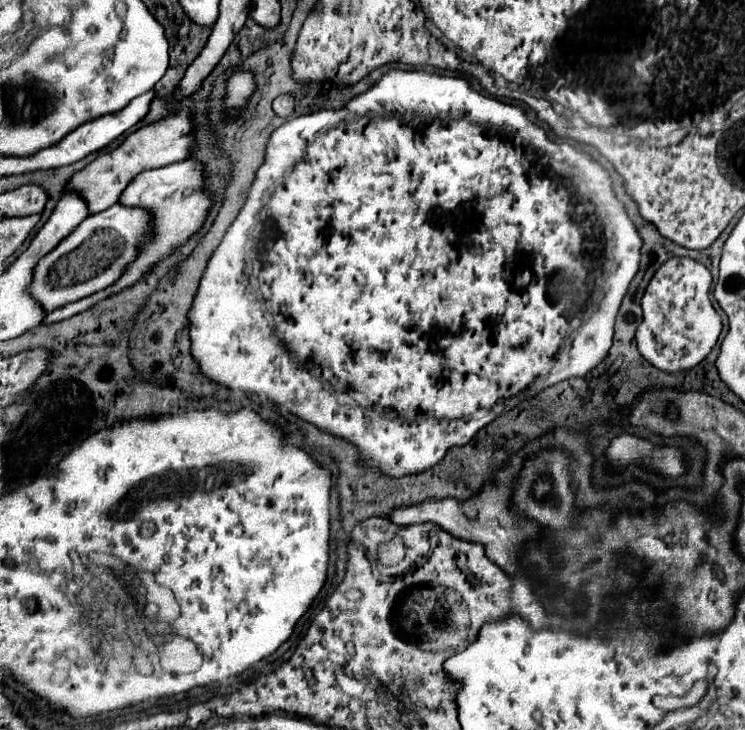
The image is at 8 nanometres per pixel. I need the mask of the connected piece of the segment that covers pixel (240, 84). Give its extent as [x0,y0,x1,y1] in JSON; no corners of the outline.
[227,72,255,106]

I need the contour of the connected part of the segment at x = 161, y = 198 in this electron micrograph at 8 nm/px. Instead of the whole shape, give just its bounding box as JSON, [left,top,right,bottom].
[43,160,215,324]

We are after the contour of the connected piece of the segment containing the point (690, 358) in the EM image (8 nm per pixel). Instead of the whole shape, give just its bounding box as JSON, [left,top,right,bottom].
[639,258,721,372]

